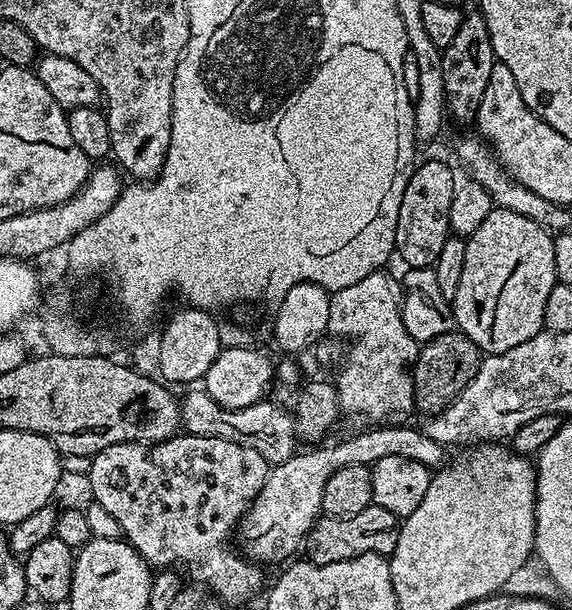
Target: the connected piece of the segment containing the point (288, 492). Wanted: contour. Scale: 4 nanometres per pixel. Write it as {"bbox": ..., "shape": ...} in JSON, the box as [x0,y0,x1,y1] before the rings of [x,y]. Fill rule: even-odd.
{"bbox":[241,427,446,561],"shape":[[[372,427],[368,433],[360,433],[328,447],[317,446],[308,453],[299,452],[282,464],[273,466],[267,475],[259,495],[252,501],[251,509],[241,518],[242,550],[251,560],[278,561],[290,556],[301,548],[305,535],[322,513],[322,491],[330,475],[344,466],[367,465],[389,455],[403,455],[427,466],[429,469],[441,466],[446,459],[445,446],[425,435],[423,430],[412,427]],[[260,519],[260,523],[258,521]]]}

